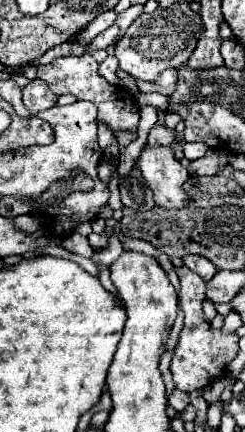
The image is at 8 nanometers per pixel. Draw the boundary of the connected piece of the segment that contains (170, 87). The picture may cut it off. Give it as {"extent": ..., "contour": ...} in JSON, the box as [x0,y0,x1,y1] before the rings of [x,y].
{"extent":[137,69,179,95],"contour":[[[167,69],[165,73],[159,75],[157,81],[137,81],[137,87],[141,89],[141,93],[161,93],[161,95],[171,95],[177,87],[179,81],[179,69]]]}

